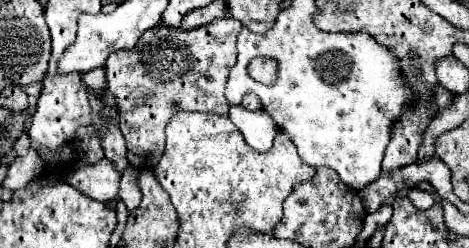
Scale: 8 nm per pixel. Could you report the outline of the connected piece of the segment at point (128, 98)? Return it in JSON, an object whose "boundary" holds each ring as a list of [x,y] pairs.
{"boundary":[[[224,17],[192,31],[154,27],[130,51],[116,51],[106,61],[108,91],[120,107],[118,123],[126,137],[128,161],[136,169],[154,169],[164,155],[164,129],[174,109],[228,113],[224,97],[230,67],[236,65],[236,37],[242,23]]]}

